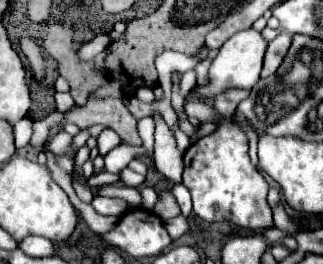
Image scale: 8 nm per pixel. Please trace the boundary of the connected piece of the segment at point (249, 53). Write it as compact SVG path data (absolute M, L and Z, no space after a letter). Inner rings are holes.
M247 28L247 30L237 32L235 36L231 36L221 46L221 50L217 52L217 56L213 58L213 62L209 66L207 78L209 78L209 88L213 92L201 92L201 86L195 86L195 90L191 90L191 92L195 92L197 98L201 98L203 102L213 102L213 98L217 94L223 94L229 88L245 88L245 90L251 90L257 84L259 74L261 74L261 64L263 64L265 48L267 48L267 40L263 40L263 36L257 30Z

